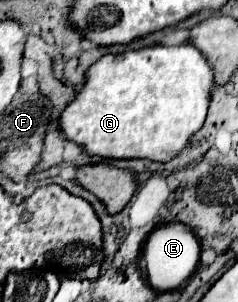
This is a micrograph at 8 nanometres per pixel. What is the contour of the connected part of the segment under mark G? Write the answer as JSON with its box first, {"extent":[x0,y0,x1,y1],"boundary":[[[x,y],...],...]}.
{"extent":[60,44,214,162],"boundary":[[[194,44],[180,46],[148,46],[122,54],[106,54],[90,66],[84,88],[60,116],[62,132],[68,140],[80,144],[88,154],[102,158],[146,158],[168,162],[178,156],[190,138],[202,128],[210,104],[210,88],[214,86],[214,70],[206,56]]]}

